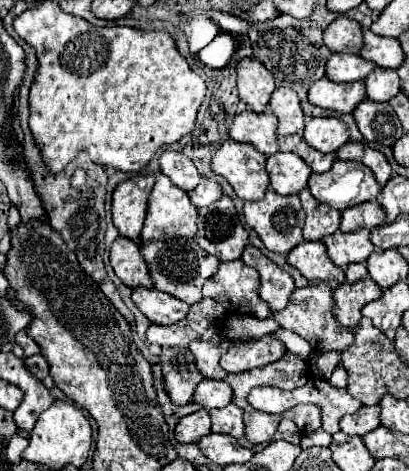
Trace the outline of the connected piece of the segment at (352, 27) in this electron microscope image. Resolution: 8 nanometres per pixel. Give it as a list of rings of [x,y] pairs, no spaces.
[[[339,17],[325,29],[323,41],[333,53],[359,53],[363,45],[361,25],[349,17]]]

